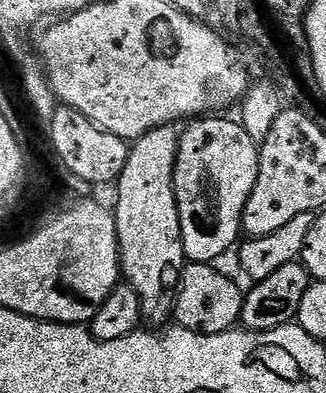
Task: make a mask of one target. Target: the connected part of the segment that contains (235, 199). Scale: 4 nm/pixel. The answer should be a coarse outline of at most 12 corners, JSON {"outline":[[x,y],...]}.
{"outline":[[237,119],[185,125],[174,197],[187,261],[239,243],[259,141]]}

